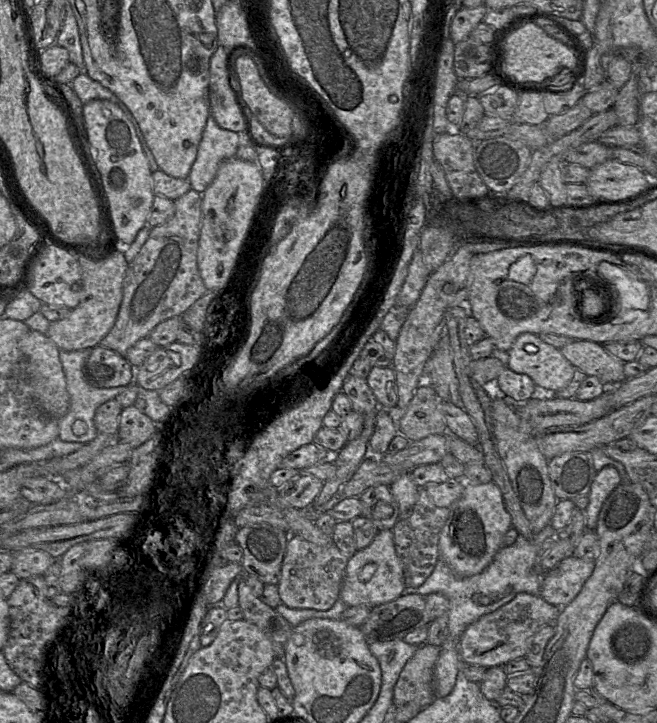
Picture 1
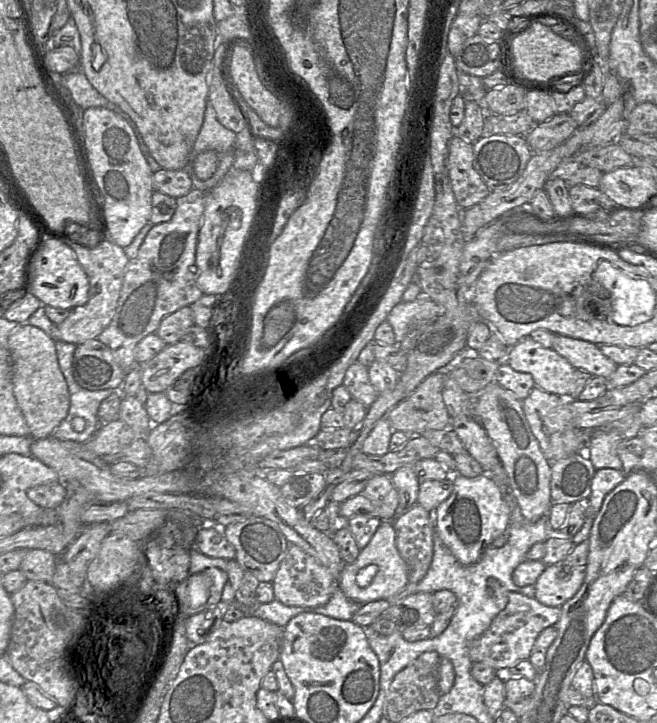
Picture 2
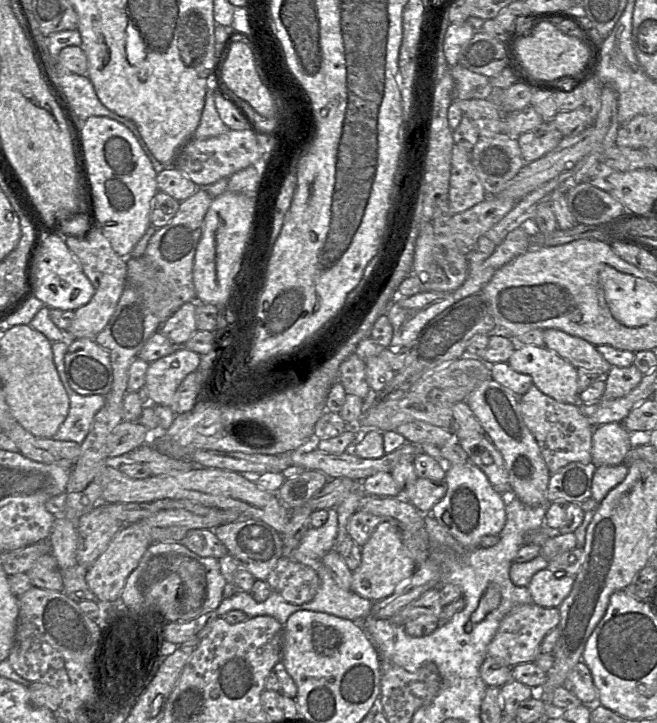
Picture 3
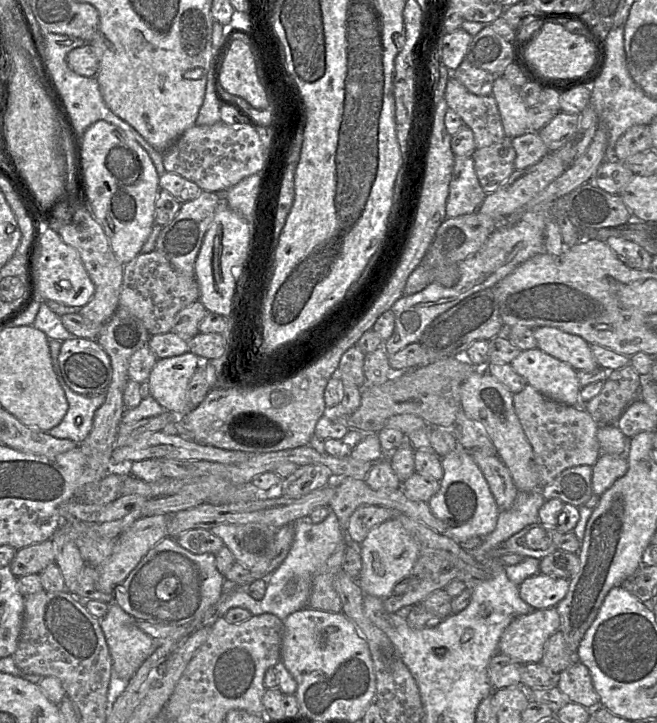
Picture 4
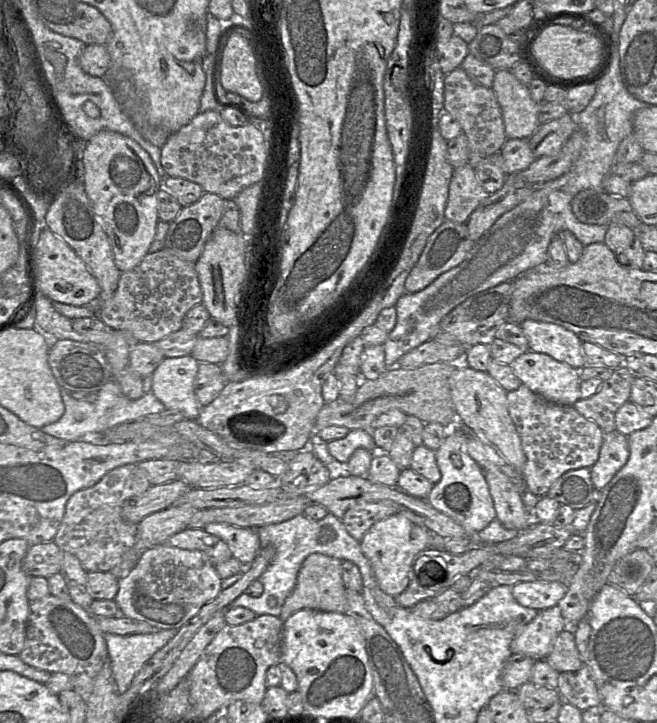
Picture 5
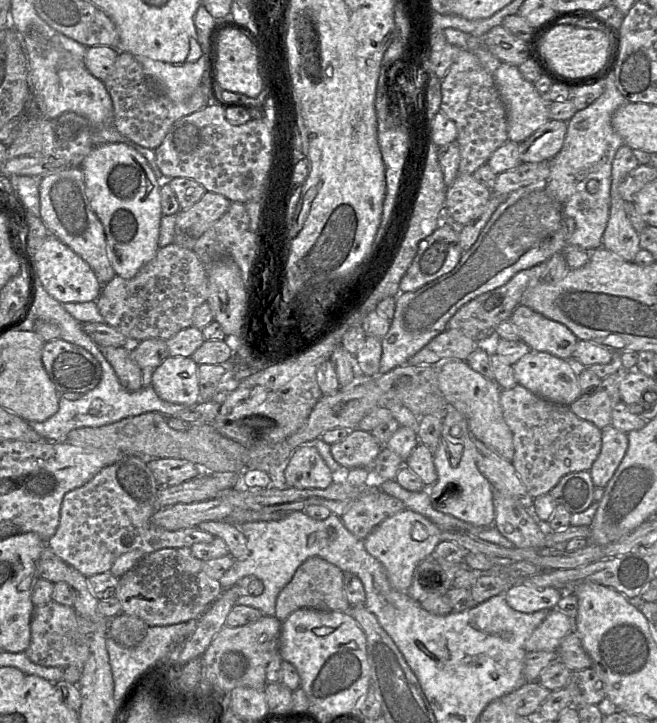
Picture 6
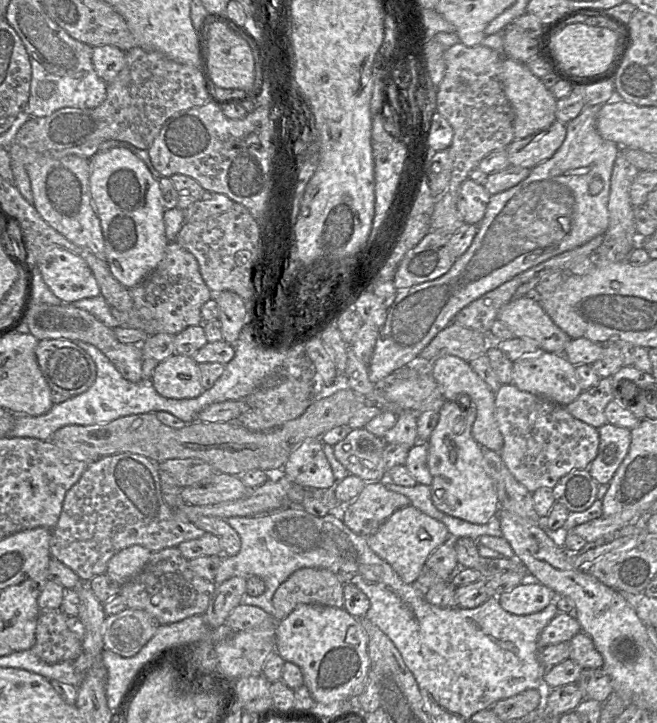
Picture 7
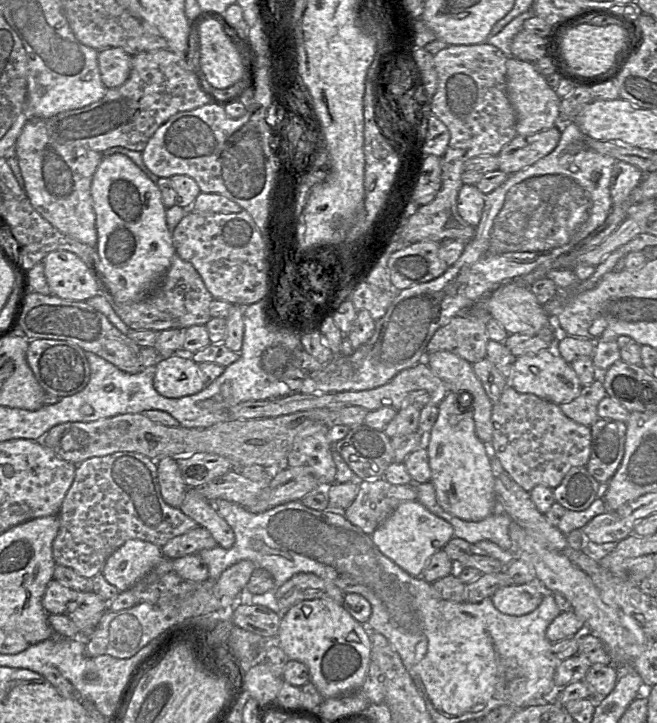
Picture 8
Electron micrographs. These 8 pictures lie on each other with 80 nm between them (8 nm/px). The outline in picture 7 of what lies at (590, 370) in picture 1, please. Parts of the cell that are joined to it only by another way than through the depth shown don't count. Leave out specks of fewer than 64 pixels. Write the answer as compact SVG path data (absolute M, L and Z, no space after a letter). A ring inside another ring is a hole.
M533 294L503 306L497 319L503 322L515 337L535 340L540 351L563 354L570 341L570 337L553 322Z

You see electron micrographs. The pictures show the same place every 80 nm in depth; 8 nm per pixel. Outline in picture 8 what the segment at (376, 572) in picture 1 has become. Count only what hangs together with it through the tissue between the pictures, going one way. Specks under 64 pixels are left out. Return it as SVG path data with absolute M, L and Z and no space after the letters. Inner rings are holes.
M417 500L401 503L371 534L380 552L413 577L420 577L427 561L454 537L453 526Z

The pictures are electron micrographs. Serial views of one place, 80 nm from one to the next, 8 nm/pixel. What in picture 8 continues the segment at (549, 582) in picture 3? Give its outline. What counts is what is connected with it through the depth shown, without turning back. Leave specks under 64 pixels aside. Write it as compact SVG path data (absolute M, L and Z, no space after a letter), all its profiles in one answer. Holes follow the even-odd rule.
M530 583L499 588L491 597L493 605L504 614L522 616L533 612L544 595Z

